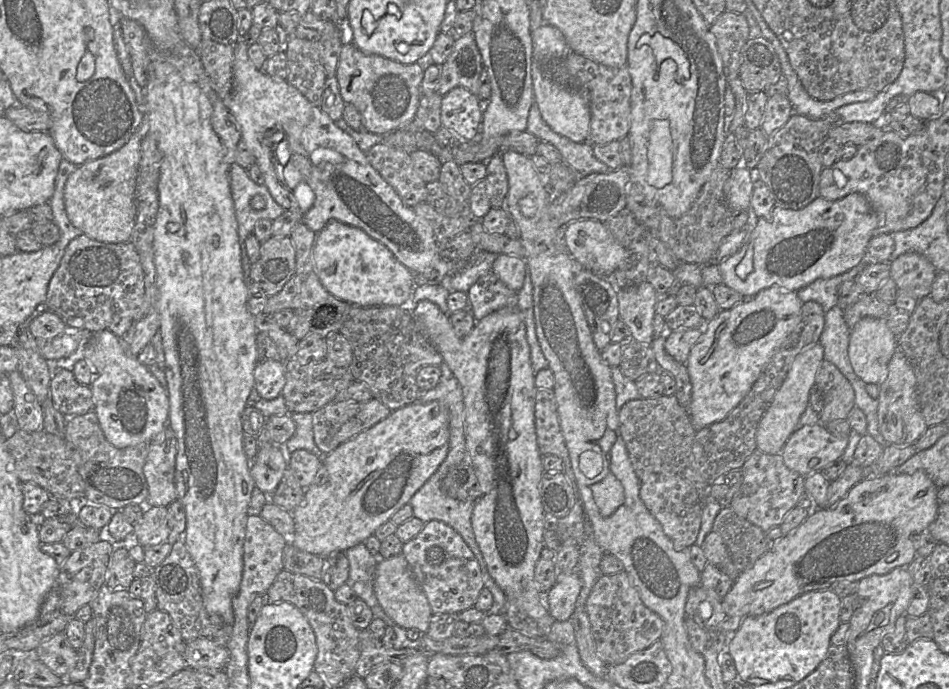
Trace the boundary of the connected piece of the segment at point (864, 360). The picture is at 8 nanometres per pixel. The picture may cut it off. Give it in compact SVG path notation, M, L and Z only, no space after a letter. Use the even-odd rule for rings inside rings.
M865 317L850 331L848 354L855 374L866 384L880 385L887 376L888 364L898 349L898 337L895 336L883 320Z

